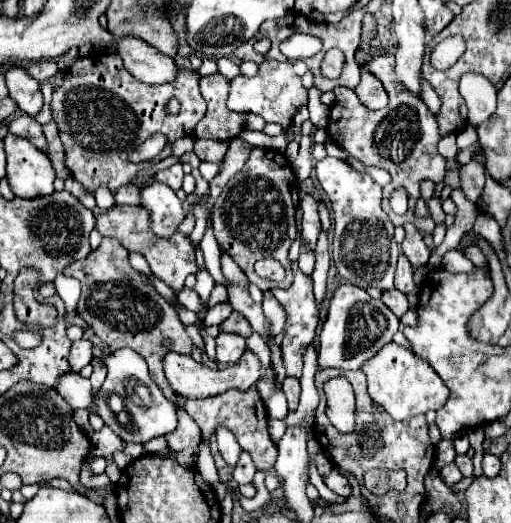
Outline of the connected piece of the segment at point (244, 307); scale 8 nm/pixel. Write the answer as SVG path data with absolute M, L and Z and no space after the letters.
M222 252L220 254L220 266L222 266L222 274L228 282L228 300L232 304L232 308L240 314L244 314L248 318L248 322L252 324L252 328L260 334L260 336L266 336L268 330L268 322L264 318L264 312L262 312L262 306L254 304L250 294L248 294L248 278L246 274L240 270L240 266L236 262L232 262L230 254Z

